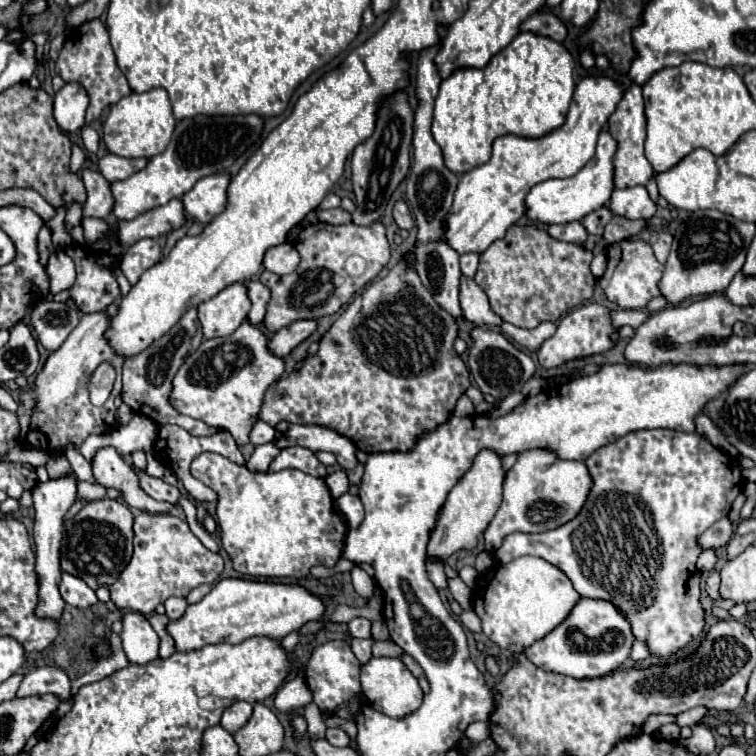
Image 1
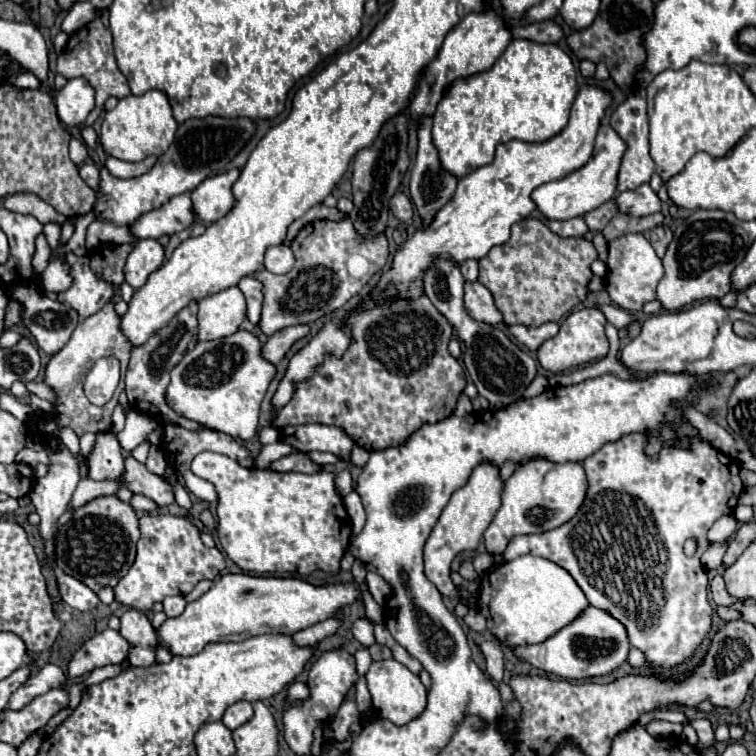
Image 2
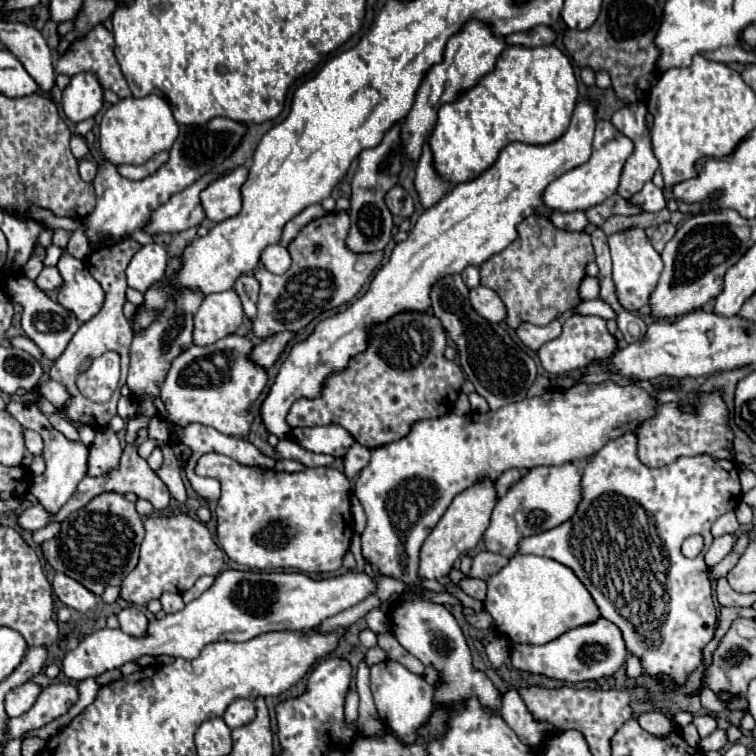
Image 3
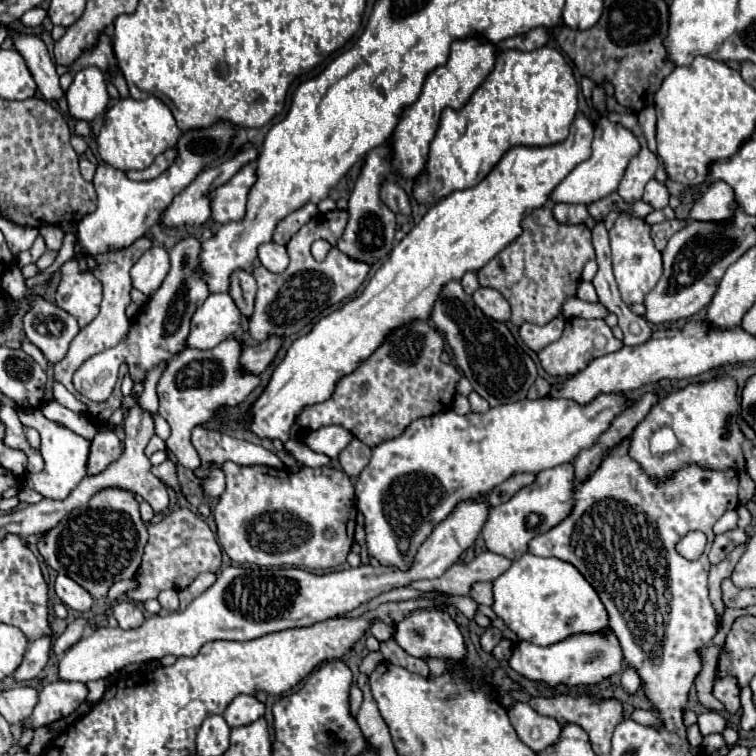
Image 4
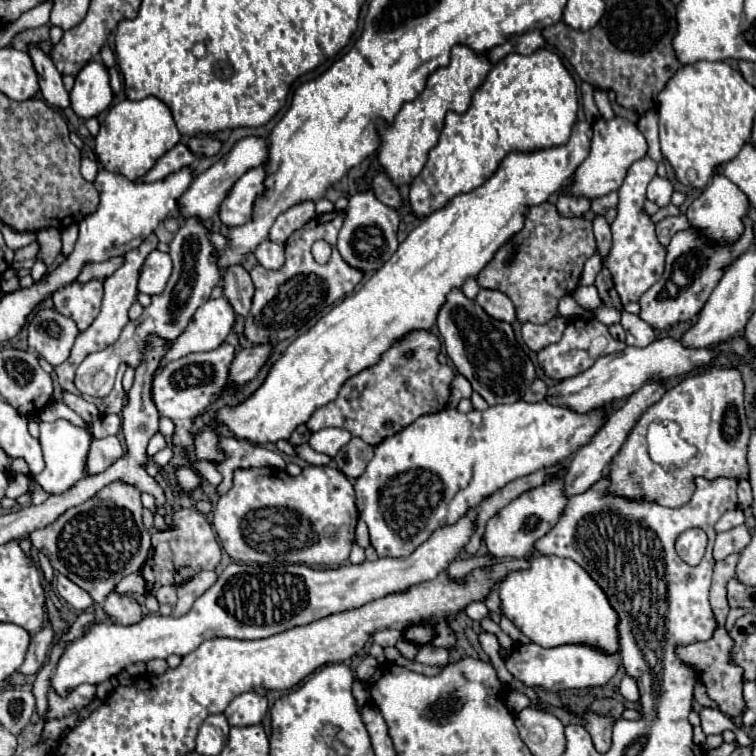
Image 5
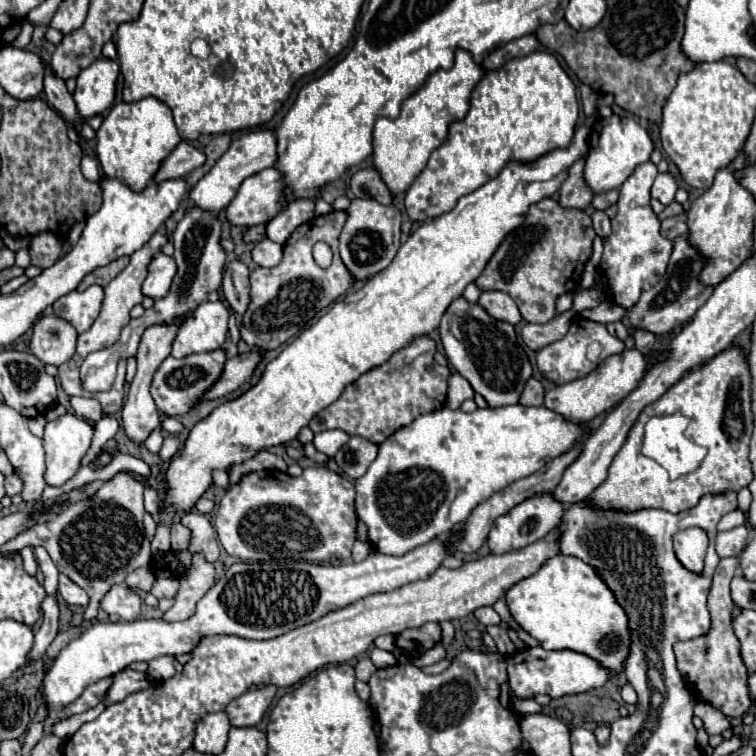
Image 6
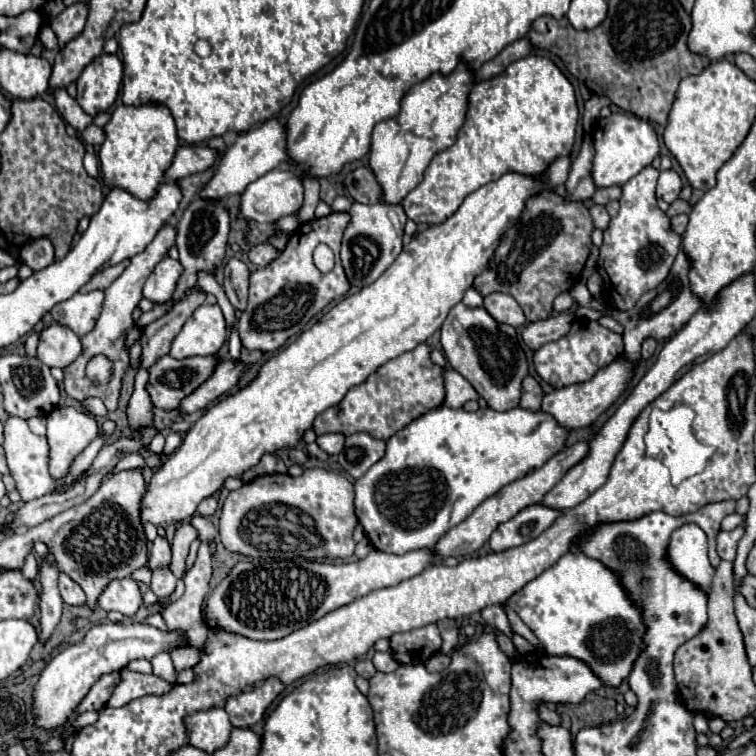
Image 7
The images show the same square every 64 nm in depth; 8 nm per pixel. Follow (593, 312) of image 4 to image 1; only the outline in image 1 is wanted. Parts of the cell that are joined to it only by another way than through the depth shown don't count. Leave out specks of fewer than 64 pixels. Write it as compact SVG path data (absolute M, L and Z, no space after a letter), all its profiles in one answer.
M610 310L610 318L614 328L622 328L622 326L638 328L648 318L648 314L642 310Z

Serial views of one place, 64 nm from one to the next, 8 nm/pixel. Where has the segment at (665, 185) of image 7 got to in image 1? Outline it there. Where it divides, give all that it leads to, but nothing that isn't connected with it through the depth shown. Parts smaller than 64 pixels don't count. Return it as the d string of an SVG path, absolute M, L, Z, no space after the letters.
M644 186L614 190L610 198L610 210L618 216L638 220L638 218L652 218L658 210L656 202L650 198L648 190Z

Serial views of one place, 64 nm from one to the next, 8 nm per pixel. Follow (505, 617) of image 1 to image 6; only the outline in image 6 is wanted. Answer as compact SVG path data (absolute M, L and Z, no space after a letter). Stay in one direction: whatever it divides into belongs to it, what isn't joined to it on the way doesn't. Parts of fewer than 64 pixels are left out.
M558 554L534 576L514 584L504 600L514 620L522 624L522 630L536 638L544 650L574 650L590 656L610 674L624 670L632 644L630 620L594 566L576 556Z

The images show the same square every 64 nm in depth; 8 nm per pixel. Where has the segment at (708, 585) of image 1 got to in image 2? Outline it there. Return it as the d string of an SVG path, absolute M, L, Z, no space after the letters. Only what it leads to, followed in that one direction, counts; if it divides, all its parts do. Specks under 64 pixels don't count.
M716 574L716 576L710 580L710 592L712 592L714 602L716 602L716 604L722 604L722 606L732 606L732 604L736 604L736 602L740 602L740 604L744 602L744 600L734 598L734 596L728 594L726 584L724 584L724 578L722 578L720 574Z

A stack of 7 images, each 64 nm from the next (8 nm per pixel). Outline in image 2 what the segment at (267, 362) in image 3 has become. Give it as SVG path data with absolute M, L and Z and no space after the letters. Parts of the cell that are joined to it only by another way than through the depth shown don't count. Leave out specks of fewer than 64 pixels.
M288 326L286 330L280 330L278 334L272 334L264 344L262 344L262 358L266 358L272 364L278 364L288 348L302 336L310 332L310 326Z

